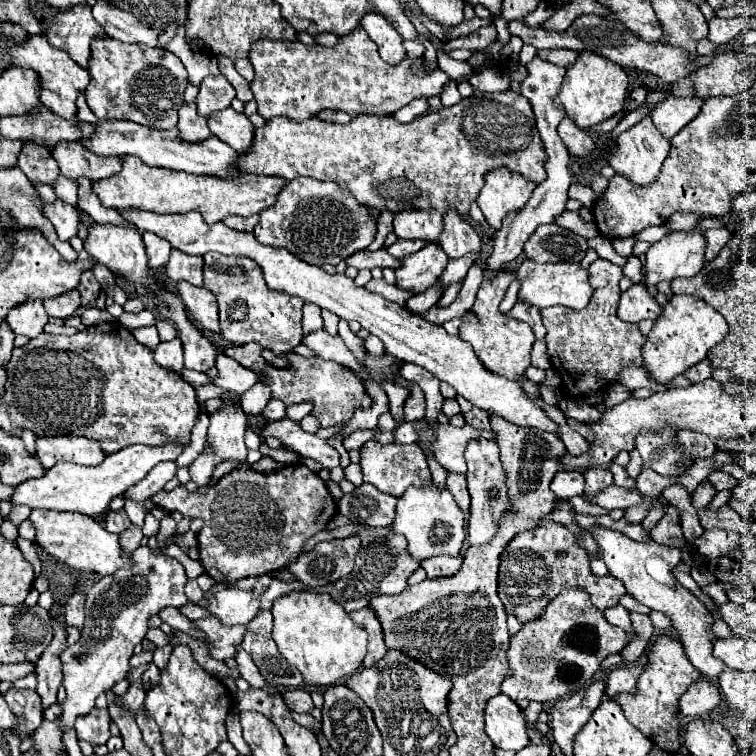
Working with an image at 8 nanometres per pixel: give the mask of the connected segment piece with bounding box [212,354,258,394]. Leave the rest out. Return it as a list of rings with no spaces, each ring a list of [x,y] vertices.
[[[224,354],[218,356],[216,368],[218,368],[218,376],[216,376],[216,380],[212,384],[220,386],[224,390],[232,390],[236,394],[244,394],[258,380],[256,372],[252,372],[248,368],[242,368],[236,360],[226,358]]]

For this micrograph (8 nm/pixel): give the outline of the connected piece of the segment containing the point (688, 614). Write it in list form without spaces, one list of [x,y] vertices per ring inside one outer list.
[[[594,526],[594,528],[590,528],[590,532],[600,548],[600,556],[606,562],[610,574],[624,582],[626,590],[634,596],[634,600],[648,606],[650,610],[664,612],[672,620],[674,630],[680,634],[680,640],[684,644],[684,652],[686,652],[688,660],[702,672],[704,678],[716,680],[718,674],[726,666],[712,656],[714,634],[712,634],[710,626],[714,620],[712,620],[710,612],[704,608],[704,604],[690,590],[686,590],[672,574],[672,568],[682,558],[680,550],[670,548],[670,546],[662,546],[654,540],[636,542],[636,540],[630,540],[628,536],[624,536],[622,532],[610,530],[604,526]]]

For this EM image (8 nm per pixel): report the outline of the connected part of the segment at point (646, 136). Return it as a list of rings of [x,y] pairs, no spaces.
[[[642,118],[638,124],[634,124],[630,130],[622,132],[616,140],[614,152],[608,156],[608,164],[618,172],[630,178],[638,186],[646,186],[652,180],[656,180],[662,162],[666,160],[670,150],[670,138],[664,138],[658,128],[652,124],[652,118]]]

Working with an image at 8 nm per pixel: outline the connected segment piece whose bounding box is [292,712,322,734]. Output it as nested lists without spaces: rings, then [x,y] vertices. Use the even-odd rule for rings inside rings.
[[[292,712],[292,716],[294,716],[294,720],[296,720],[300,726],[312,730],[314,734],[318,734],[318,732],[322,730],[322,724],[320,724],[312,714],[296,714],[296,712]]]

